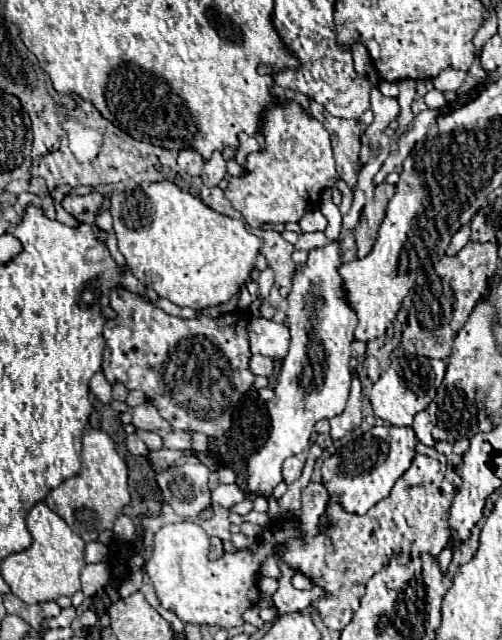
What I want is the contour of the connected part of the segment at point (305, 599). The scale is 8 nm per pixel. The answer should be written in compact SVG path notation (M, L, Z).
M277 560L277 566L281 570L281 578L279 578L279 590L275 594L259 594L259 602L263 600L271 600L275 604L275 608L279 610L279 614L285 612L297 612L297 610L307 610L313 604L313 596L311 592L301 592L295 590L291 584L291 578L295 576L295 570L285 562L285 560Z

